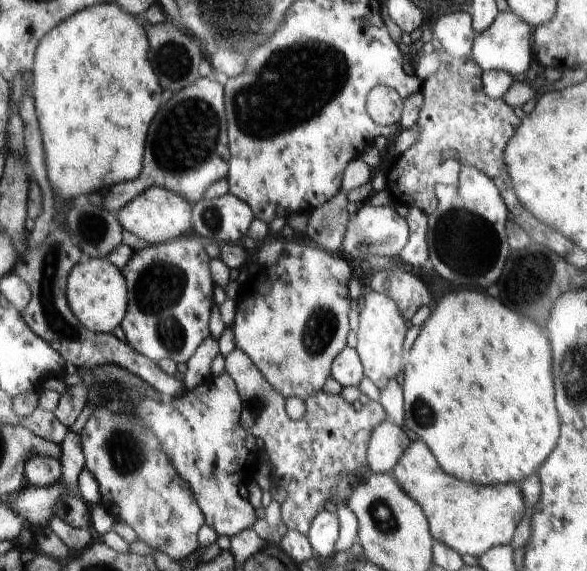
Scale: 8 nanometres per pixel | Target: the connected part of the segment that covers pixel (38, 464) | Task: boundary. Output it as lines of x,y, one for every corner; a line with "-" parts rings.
37,455
29,458
26,465
27,484
32,487
44,487
56,485
64,476
64,467
60,459

